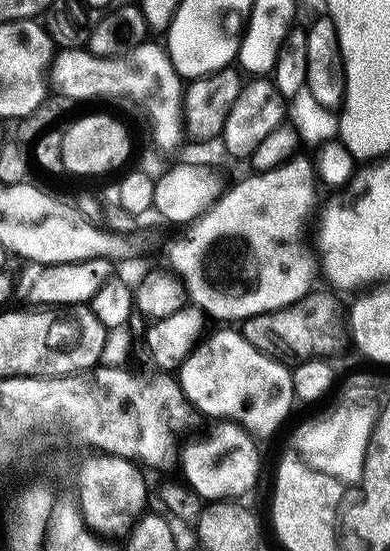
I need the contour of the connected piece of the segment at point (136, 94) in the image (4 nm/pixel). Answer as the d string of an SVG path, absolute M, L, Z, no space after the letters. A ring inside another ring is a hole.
M153 41L139 43L126 55L102 57L87 49L60 49L50 64L50 87L55 94L75 101L81 99L124 99L129 95L141 103L152 118L152 139L166 151L174 146L183 134L182 104L185 84L174 69L167 50Z

